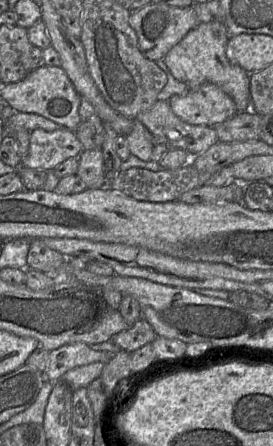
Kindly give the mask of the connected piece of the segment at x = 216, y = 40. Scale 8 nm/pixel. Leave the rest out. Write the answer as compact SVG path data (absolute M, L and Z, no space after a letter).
M200 22L166 54L164 63L174 78L185 83L189 91L204 83L217 85L234 100L237 113L242 113L251 110L250 74L227 58L228 39L224 22Z

